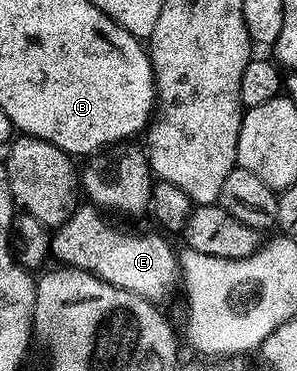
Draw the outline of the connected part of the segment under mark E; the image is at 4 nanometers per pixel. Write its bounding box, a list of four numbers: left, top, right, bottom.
[50,204,180,303]

